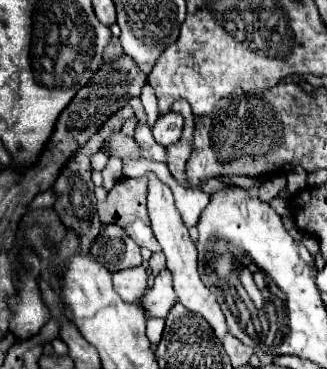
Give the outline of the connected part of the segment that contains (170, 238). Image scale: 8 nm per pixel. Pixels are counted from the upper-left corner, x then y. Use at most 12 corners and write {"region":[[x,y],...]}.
{"region":[[152,171],[148,215],[178,301],[224,339],[224,313],[198,275],[196,245]]}

